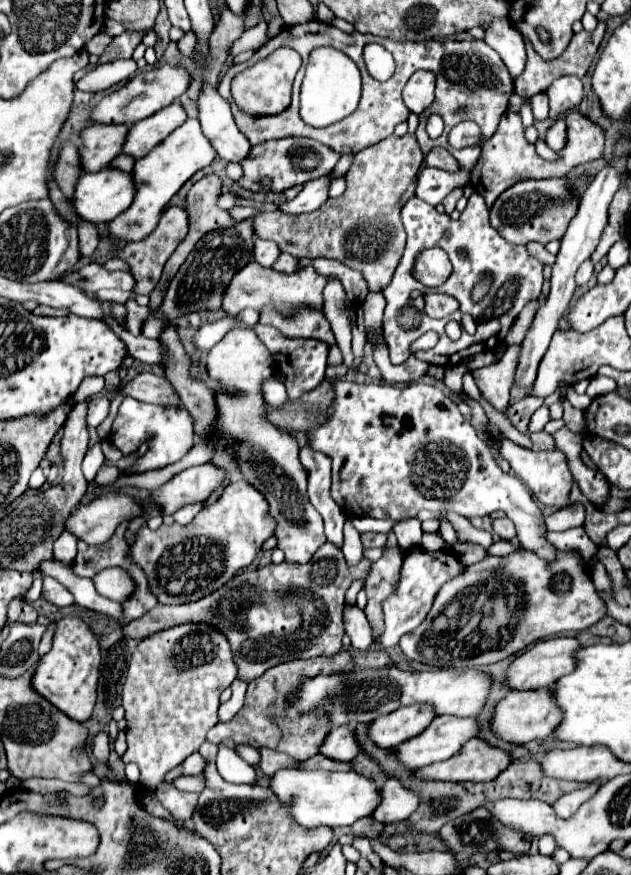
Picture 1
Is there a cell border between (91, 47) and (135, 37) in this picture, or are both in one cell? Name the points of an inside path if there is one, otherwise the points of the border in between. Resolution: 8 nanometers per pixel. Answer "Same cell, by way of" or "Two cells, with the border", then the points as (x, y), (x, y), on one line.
Two cells, with the border (99, 57), (105, 52), (105, 49), (109, 47), (111, 41), (113, 41), (113, 37)

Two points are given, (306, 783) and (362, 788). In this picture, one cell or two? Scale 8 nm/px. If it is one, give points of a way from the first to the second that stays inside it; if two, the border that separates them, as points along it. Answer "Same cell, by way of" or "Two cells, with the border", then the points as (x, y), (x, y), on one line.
Same cell, by way of (334, 788)

